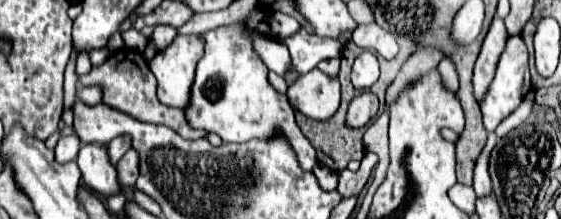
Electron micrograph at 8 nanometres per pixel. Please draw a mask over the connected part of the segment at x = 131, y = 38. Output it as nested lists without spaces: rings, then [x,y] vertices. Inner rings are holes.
[[[129,29],[129,31],[121,33],[121,35],[123,35],[123,39],[125,39],[125,45],[127,45],[127,49],[131,49],[131,51],[145,53],[147,45],[151,43],[151,37],[145,37],[145,35],[137,33],[135,29]]]

